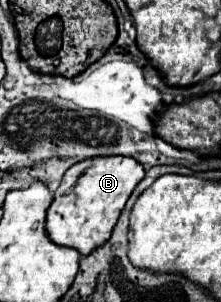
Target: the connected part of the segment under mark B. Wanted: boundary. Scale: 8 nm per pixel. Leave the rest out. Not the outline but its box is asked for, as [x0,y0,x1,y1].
[47,156,145,256]

